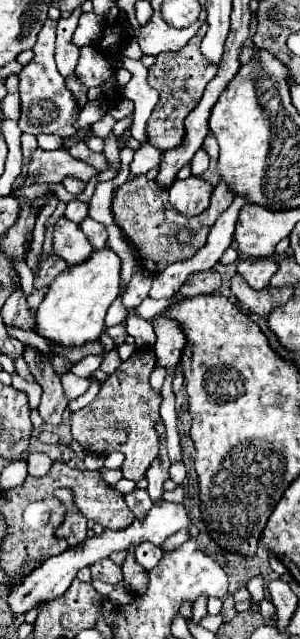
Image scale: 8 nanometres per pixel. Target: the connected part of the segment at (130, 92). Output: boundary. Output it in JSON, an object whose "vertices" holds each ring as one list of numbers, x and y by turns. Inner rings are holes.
{"vertices":[[119,54,117,57,109,56,107,61,113,67,123,67,127,69,133,77,127,83,123,95,127,99,131,99,135,103,135,111,133,111,133,125,131,125,131,135,139,141,145,143,147,135,145,135,145,127,147,127,147,119,155,107,155,103,159,101,159,93,149,87,147,83,147,67,137,59,127,59]]}

